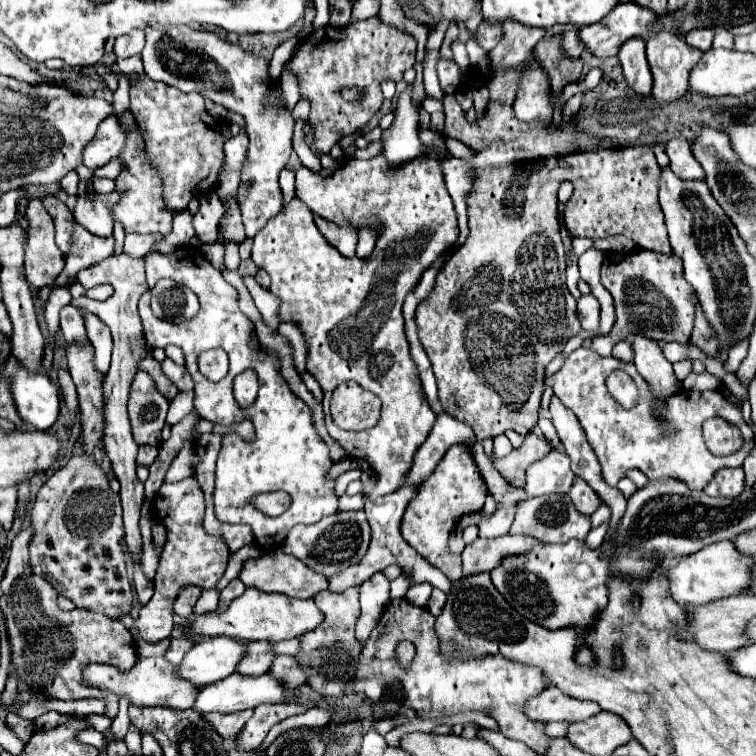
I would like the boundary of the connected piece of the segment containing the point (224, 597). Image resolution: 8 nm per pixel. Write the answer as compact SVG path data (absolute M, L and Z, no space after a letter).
M231 581L231 583L221 591L221 599L219 599L219 607L217 607L217 609L219 609L219 611L225 611L225 609L229 607L229 603L243 593L243 589L245 589L245 585L243 585L241 581Z

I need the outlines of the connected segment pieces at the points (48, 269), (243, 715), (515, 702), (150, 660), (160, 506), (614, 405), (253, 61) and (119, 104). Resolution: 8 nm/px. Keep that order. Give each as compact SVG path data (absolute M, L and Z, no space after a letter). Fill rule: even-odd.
M31 199L27 207L29 239L25 249L25 275L33 287L45 287L65 267L65 255L55 243L55 223L41 221L41 203Z
M241 711L241 713L205 713L203 717L223 735L223 739L235 739L235 735L243 729L243 723L253 715L253 711Z
M349 587L343 595L319 591L313 599L325 619L315 631L307 631L307 635L299 637L301 649L295 655L299 667L307 675L307 685L313 691L329 695L363 693L377 699L389 691L389 695L397 693L403 705L423 713L425 719L455 715L459 711L491 709L491 717L499 723L505 737L527 743L539 755L547 749L549 737L543 735L543 723L531 721L523 713L525 701L547 687L539 669L513 663L501 655L481 655L475 659L463 657L459 651L445 655L439 649L441 639L435 631L435 617L425 607L417 607L405 597L391 599L365 643L359 643L355 637L355 623L361 613L359 587ZM403 639L411 641L417 649L409 669L401 669L395 661L395 645Z
M141 643L143 653L141 659L135 663L131 671L119 671L117 667L107 667L101 663L89 663L83 667L83 683L89 687L97 687L107 693L115 693L119 699L127 697L129 705L135 707L175 707L175 709L189 709L195 701L199 687L177 679L175 665L167 663L159 653L155 643Z
M195 477L183 479L179 483L163 483L155 497L155 515L167 527L167 543L163 547L155 575L155 595L141 609L139 619L133 625L139 631L139 639L167 639L173 629L173 601L179 589L183 585L197 585L201 589L215 587L215 583L225 573L231 551L227 551L227 543L223 543L223 539L215 539L203 529L203 507L203 491Z
M579 347L573 351L563 367L547 379L547 385L553 387L555 395L561 399L561 403L575 413L579 419L579 425L583 427L589 445L593 447L599 463L601 463L601 473L603 481L607 485L617 485L621 477L625 477L627 469L641 469L651 481L653 479L667 479L675 477L685 481L691 489L703 489L705 483L713 477L713 473L721 467L739 467L743 465L743 459L749 455L753 449L753 431L741 417L741 411L733 407L719 391L685 391L681 389L677 395L673 395L663 407L663 415L671 421L673 435L663 437L661 431L657 429L657 421L651 415L651 391L649 385L643 381L643 377L637 373L633 363L625 363L615 357L599 357L591 349ZM623 369L627 371L633 381L637 383L639 389L639 403L633 409L623 409L607 391L605 379L611 371ZM711 417L723 417L725 421L731 421L741 435L743 435L743 447L731 455L725 457L715 457L703 443L703 433L701 425L703 421Z
M187 25L179 27L145 27L147 45L143 49L145 73L153 81L163 81L175 85L183 93L195 91L229 111L241 113L249 127L249 153L247 165L243 167L241 185L237 199L241 203L243 225L247 237L267 223L269 217L277 215L283 207L283 193L279 187L279 171L287 165L291 153L293 119L291 113L283 109L279 99L279 89L269 91L269 65L265 59L245 53L237 45L219 39L215 33L201 33Z
M119 79L119 89L113 95L113 109L115 109L117 119L125 109L129 109L129 87L131 83L127 79Z

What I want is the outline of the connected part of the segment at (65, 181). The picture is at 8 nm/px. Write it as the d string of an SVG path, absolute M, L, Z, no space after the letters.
M69 171L69 173L61 179L61 189L67 191L69 195L75 195L75 193L77 193L77 185L79 185L79 175L77 175L77 171Z

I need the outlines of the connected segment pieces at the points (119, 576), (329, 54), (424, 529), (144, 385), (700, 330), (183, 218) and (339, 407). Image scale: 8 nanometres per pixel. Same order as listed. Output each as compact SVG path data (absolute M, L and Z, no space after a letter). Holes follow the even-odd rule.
M77 439L73 457L39 489L31 509L35 527L29 547L33 573L47 579L57 593L71 599L79 609L99 611L109 619L121 619L133 609L133 587L121 545L123 509L119 503L119 493L111 491L101 465L83 457Z
M369 17L337 31L327 25L301 41L285 67L293 71L301 89L301 97L311 103L311 149L315 149L315 153L329 153L339 137L367 127L381 109L379 83L383 79L393 79L395 83L401 81L403 73L415 65L415 49L417 43L413 35L387 25L379 17ZM343 87L355 87L359 91L355 103L343 99Z
M453 445L437 465L437 477L429 477L421 485L421 489L413 497L413 501L407 505L401 521L403 539L419 555L423 555L431 565L441 569L451 581L461 579L461 575L463 575L461 573L461 557L455 557L449 553L447 539L463 515L483 509L487 493L489 493L487 485L485 485L481 473L477 471L477 465L473 463L469 451L461 445Z
M135 373L127 407L135 443L159 447L169 401L155 389L155 383L147 373Z
M695 305L695 325L693 325L693 333L691 333L691 341L705 351L707 355L715 357L717 355L717 341L713 339L713 331L709 327L709 323L705 321L705 315L701 311L699 305Z
M183 209L177 211L173 217L173 231L155 245L155 251L159 253L173 253L177 247L183 247L189 243L189 239L195 235L195 227L193 227L193 215Z
M343 383L333 393L333 421L347 431L369 429L379 419L379 397L357 383Z

